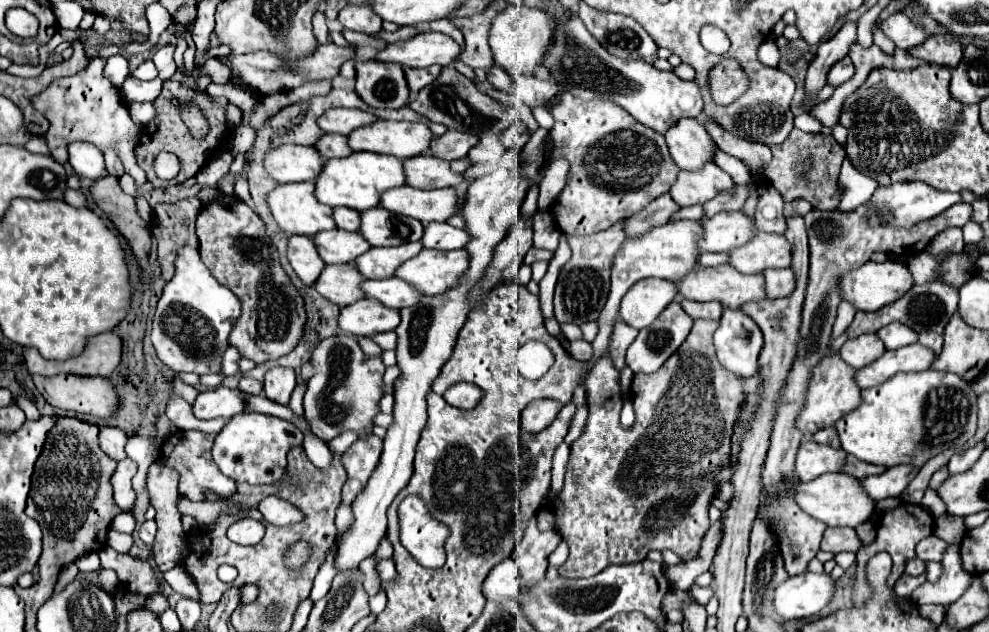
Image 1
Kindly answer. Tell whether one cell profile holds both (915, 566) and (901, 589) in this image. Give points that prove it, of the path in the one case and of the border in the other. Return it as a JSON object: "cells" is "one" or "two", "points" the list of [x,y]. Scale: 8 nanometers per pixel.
{"cells":"two","points":[[904,573],[908,573],[910,576],[913,577],[919,577],[920,574],[923,574],[926,571]]}

